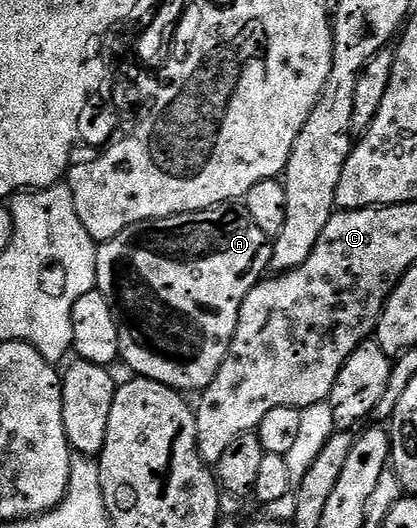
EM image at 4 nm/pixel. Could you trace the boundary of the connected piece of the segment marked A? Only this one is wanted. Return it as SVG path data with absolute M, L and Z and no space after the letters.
M235 201L232 203L223 203L220 207L210 207L206 211L193 211L192 213L184 213L183 215L173 215L172 217L160 217L159 219L149 219L143 223L137 223L132 225L128 229L124 229L124 233L120 233L116 237L112 237L107 243L101 244L98 248L98 256L96 257L96 277L98 282L96 284L97 290L101 291L105 299L110 300L116 308L116 314L118 317L118 322L120 324L118 329L118 336L120 337L120 355L126 363L131 367L133 374L135 376L141 377L143 379L151 379L152 381L160 381L164 385L169 387L174 387L176 390L183 393L191 393L190 391L195 391L195 393L201 393L210 386L211 381L218 376L218 370L220 365L225 361L226 354L230 348L230 342L232 337L236 333L236 325L240 321L240 305L244 305L244 297L248 297L250 290L257 285L257 283L262 282L264 276L270 271L270 258L272 257L272 239L271 236L264 233L264 229L260 229L260 225L256 225L256 221L252 221L252 213L248 213L245 202Z

